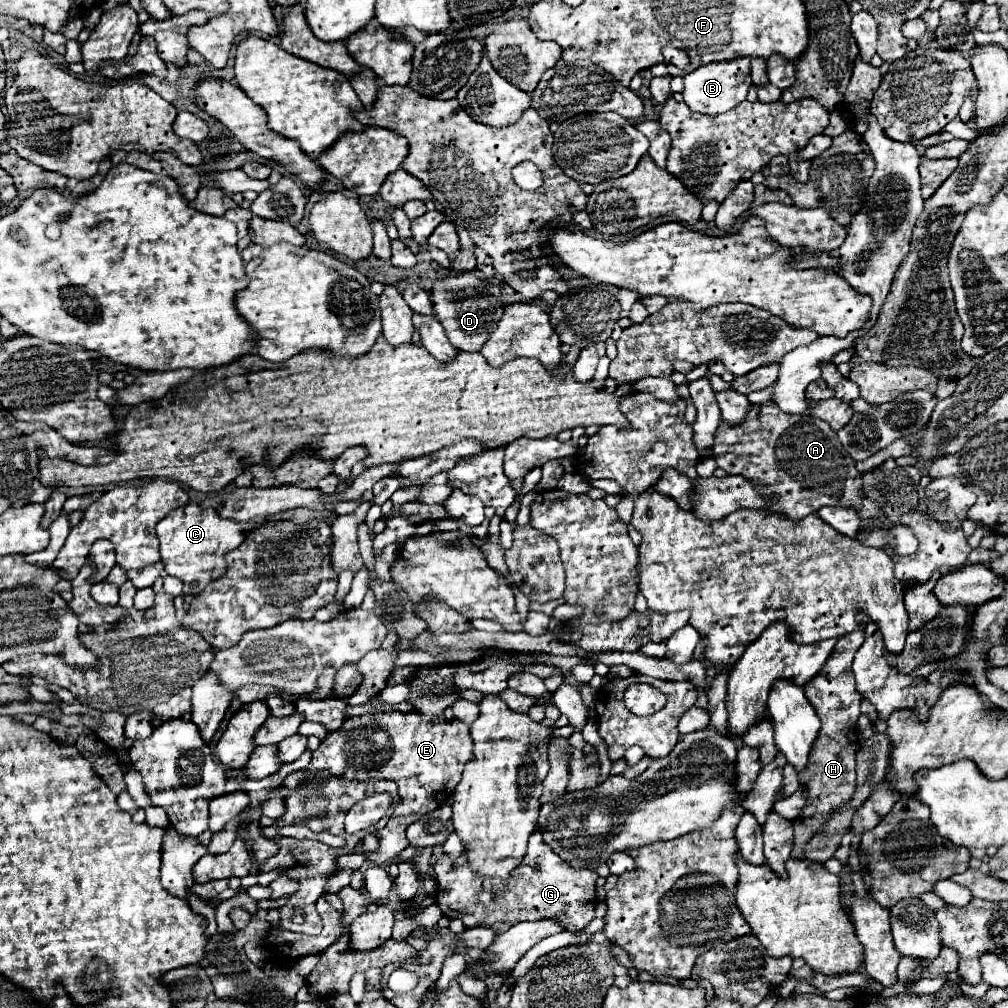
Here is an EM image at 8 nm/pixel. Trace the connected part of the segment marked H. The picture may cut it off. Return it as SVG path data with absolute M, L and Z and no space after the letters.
M855 630L851 634L845 634L843 638L837 640L829 660L825 662L825 668L807 682L805 694L807 700L813 704L817 710L817 716L821 718L821 732L815 740L815 746L811 750L809 766L799 774L799 782L803 788L807 788L807 778L809 778L809 798L807 806L801 810L801 816L793 820L795 826L795 846L793 846L793 858L803 860L803 846L811 840L811 836L825 824L825 820L831 816L833 808L845 804L851 800L855 792L855 752L859 748L859 738L857 738L857 718L861 716L859 704L861 704L861 694L855 688L851 664L853 656L863 644L865 634L863 630Z

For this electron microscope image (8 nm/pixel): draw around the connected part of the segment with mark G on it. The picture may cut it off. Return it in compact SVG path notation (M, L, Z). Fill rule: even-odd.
M533 832L533 836L529 837L527 853L535 853L535 856L539 854L539 864L535 864L535 860L529 860L527 854L523 860L523 868L517 868L509 880L479 878L469 868L465 854L461 854L457 860L451 860L443 854L441 860L435 862L439 888L435 898L437 906L447 918L459 918L467 928L487 926L493 928L497 934L505 932L517 922L545 918L555 918L565 930L571 930L573 934L581 932L595 918L597 900L595 896L591 896L591 900L579 900L577 876L581 876L581 872L591 870L571 868L549 846L543 844L539 832Z

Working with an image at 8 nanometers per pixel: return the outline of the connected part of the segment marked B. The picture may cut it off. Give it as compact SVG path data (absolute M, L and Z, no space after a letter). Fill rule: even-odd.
M749 58L731 60L731 62L717 62L717 64L703 64L695 72L683 76L685 90L683 100L685 104L699 114L723 114L741 104L747 98L747 92L751 88L751 76L749 76Z

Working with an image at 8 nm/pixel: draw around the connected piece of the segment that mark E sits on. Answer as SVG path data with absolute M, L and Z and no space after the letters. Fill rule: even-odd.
M383 712L347 718L337 732L329 732L319 744L309 766L289 774L283 784L295 790L309 776L319 772L329 772L331 776L349 780L393 780L399 788L401 804L395 808L387 825L374 833L379 838L379 848L375 852L365 852L369 862L385 866L409 846L405 826L419 820L423 814L433 812L453 794L453 788L459 784L461 772L471 758L473 740L469 736L469 726L461 720L447 722L443 716L431 718L417 712Z

